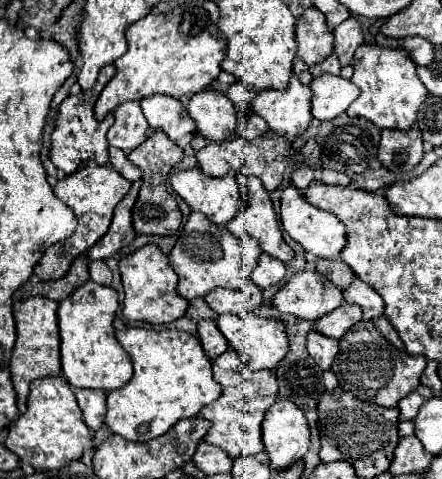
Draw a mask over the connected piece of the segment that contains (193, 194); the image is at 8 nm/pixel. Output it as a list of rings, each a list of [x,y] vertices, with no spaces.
[[[199,168],[181,170],[171,176],[171,186],[191,206],[191,210],[205,214],[215,224],[229,224],[231,218],[241,208],[241,188],[237,184],[235,172],[227,172],[221,178],[211,178],[211,176],[205,176]]]

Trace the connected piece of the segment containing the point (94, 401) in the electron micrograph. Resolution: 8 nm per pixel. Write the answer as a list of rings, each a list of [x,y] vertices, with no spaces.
[[[85,282],[83,286],[75,288],[75,292],[71,292],[63,302],[59,302],[57,308],[57,318],[59,318],[59,336],[61,336],[61,368],[63,374],[67,378],[67,382],[79,390],[75,390],[77,396],[77,404],[83,412],[83,420],[91,430],[101,428],[103,420],[105,420],[105,398],[107,392],[121,388],[133,374],[133,364],[129,354],[123,350],[123,346],[117,342],[115,338],[115,328],[113,328],[113,320],[115,320],[115,312],[119,308],[119,296],[117,290],[111,286],[101,286],[97,282]]]

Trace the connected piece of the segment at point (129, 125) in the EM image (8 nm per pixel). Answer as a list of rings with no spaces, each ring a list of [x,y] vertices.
[[[125,102],[115,108],[115,124],[107,132],[111,146],[121,148],[123,152],[135,150],[147,140],[149,124],[141,112],[139,102]]]

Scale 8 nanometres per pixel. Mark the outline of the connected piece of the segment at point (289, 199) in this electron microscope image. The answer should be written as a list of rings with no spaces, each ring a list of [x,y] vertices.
[[[287,186],[283,190],[279,217],[285,232],[295,242],[299,242],[305,248],[305,252],[311,254],[313,258],[333,258],[333,260],[339,260],[341,258],[341,252],[343,252],[345,244],[347,244],[345,224],[333,212],[327,212],[327,210],[321,210],[321,208],[311,206],[299,194],[299,190],[295,190],[295,186]]]

